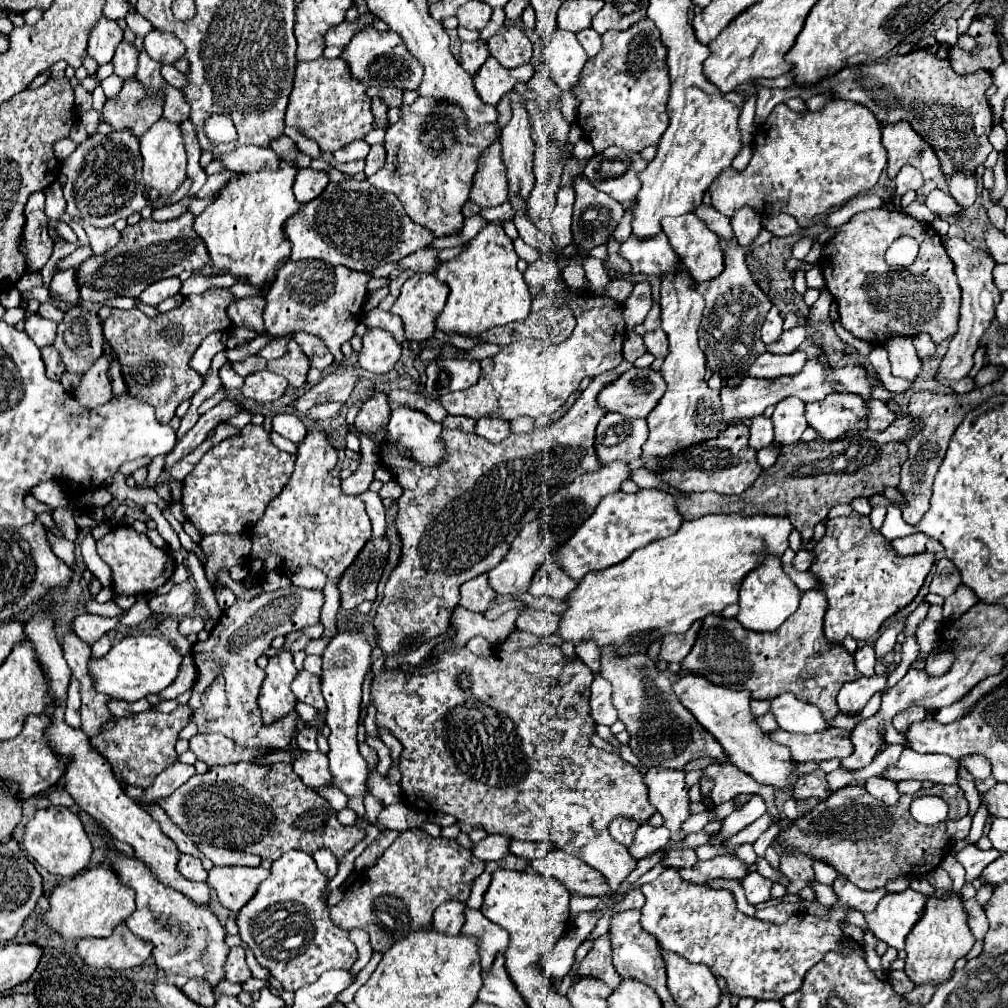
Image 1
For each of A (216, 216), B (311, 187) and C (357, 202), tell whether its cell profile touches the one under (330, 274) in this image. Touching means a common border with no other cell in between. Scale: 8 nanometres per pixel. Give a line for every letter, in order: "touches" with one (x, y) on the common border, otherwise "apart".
A: touches (275, 276)
B: apart
C: touches (330, 263)

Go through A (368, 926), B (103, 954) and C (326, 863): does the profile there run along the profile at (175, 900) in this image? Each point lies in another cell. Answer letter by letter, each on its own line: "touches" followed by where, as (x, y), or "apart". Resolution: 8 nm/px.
A: apart
B: touches (139, 937)
C: apart

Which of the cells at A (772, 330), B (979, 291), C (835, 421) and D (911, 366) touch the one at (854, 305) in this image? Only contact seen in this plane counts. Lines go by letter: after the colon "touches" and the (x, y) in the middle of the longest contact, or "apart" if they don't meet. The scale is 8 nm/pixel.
A: apart
B: touches (957, 283)
C: apart
D: touches (893, 336)

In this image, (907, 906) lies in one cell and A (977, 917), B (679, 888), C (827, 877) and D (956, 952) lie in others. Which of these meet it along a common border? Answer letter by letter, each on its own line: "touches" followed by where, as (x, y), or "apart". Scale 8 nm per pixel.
A: apart
B: touches (875, 906)
C: apart
D: touches (915, 923)

